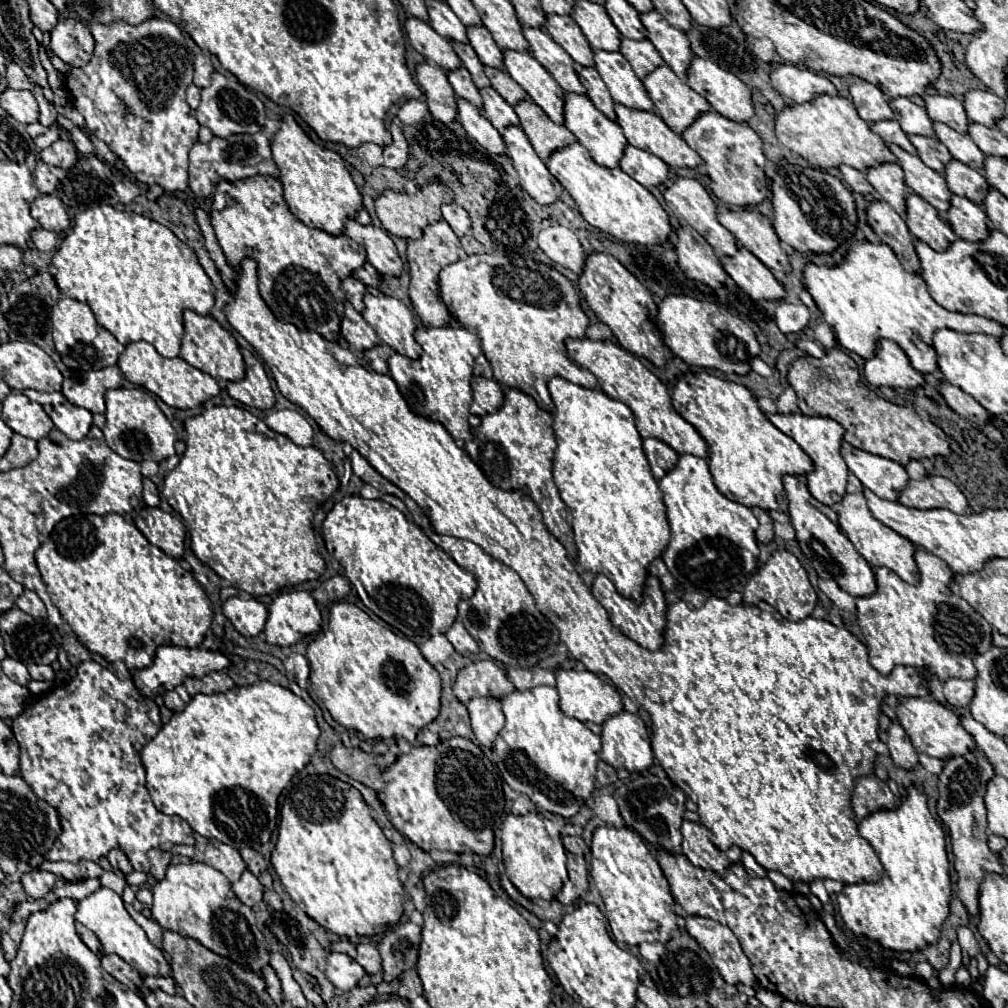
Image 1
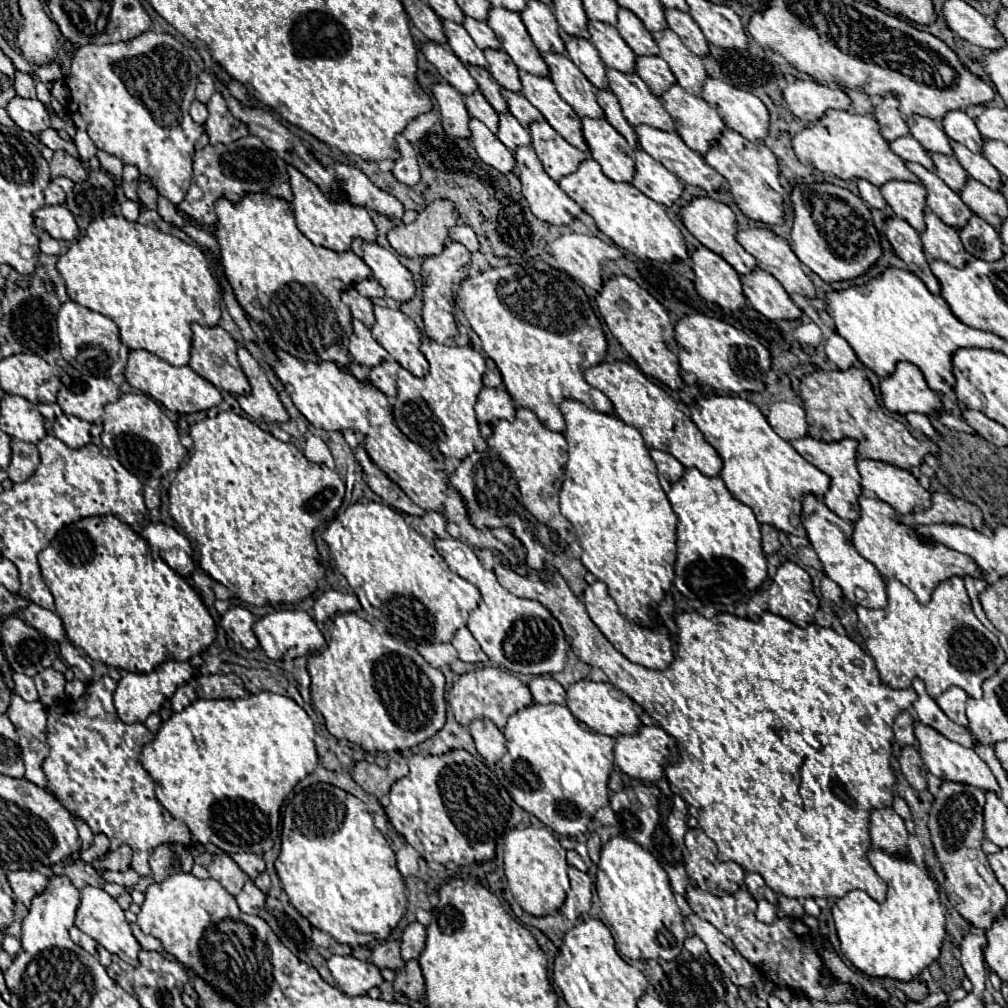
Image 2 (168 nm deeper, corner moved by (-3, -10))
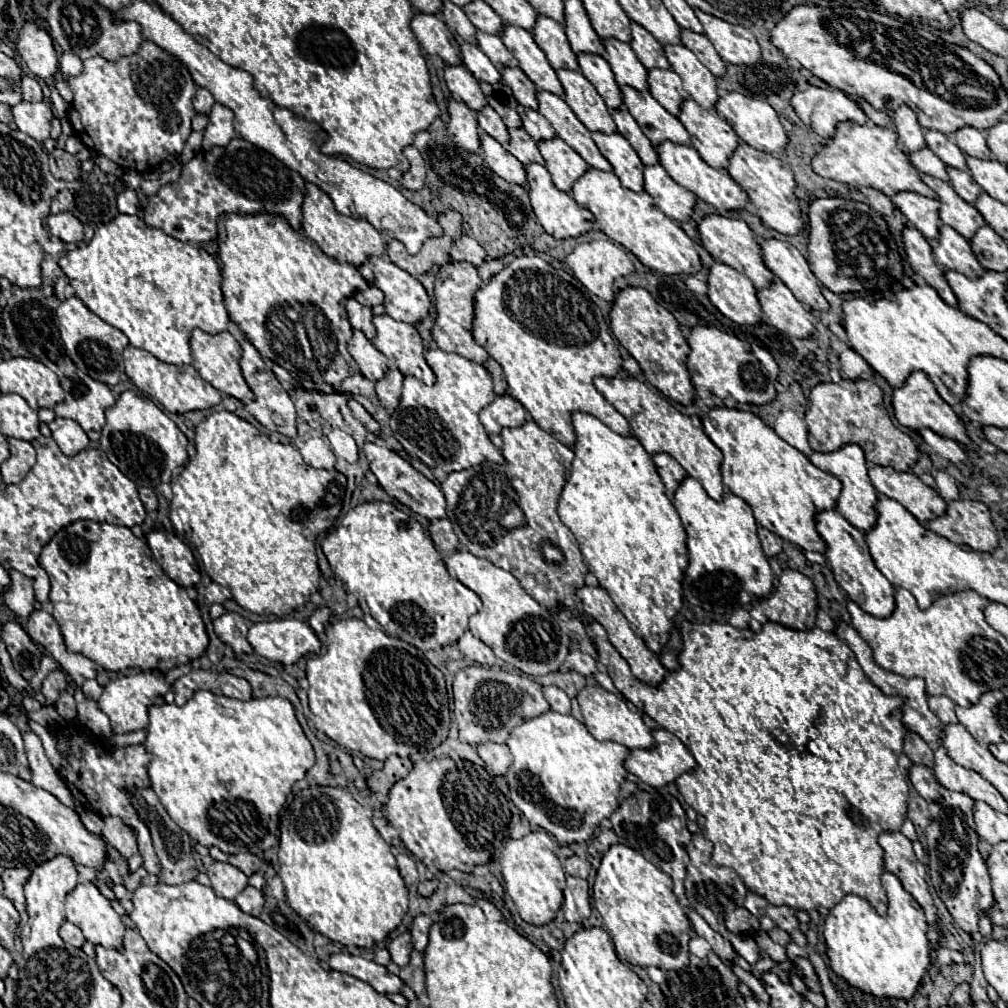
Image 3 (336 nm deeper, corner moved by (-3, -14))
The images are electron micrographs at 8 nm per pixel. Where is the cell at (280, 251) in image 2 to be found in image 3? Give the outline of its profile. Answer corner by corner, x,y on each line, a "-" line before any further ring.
220,215
218,217
218,257
222,263
222,293
230,319
244,331
264,361
276,363
300,379
314,383
340,385
346,377
358,373
358,365
348,353
352,325
348,321
344,301
356,291
368,289
360,271
350,263
340,263
322,253
322,249
294,231
280,215

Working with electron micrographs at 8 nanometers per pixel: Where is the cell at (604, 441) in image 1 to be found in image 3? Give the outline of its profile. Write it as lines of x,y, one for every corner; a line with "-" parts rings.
574,413
572,423
578,437
574,445
576,457
572,461
570,479
558,501
560,521
574,533
584,563
628,619
632,631
644,639
650,651
660,655
670,639
674,617
682,609
682,579
688,567
686,529
676,507
664,493
664,483
652,457
636,437
622,437
588,413

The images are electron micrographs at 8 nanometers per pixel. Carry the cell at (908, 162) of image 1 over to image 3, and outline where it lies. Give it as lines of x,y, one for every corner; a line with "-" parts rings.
920,173
920,177
922,177
922,181
924,181
930,189
934,189
934,191
938,193
938,197
940,197
940,203
942,203
940,219
942,219
942,223
950,225
952,229
956,229
956,231
958,231
962,237
966,237
966,239
972,239
974,233
976,233
982,225
986,225
986,221
984,221
984,217
980,215
980,211
978,211
974,205
966,203
966,201
952,189
950,183
940,181
940,179
936,179
936,177
930,177
930,175
926,175
926,173

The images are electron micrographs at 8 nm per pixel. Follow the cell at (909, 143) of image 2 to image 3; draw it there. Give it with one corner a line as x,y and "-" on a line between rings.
926,147
926,149
920,149
920,151
916,151
916,153
910,153
908,157
910,157
912,165
914,165
918,171
922,171
922,173
926,173
926,175
932,175
932,177
936,177
936,179
948,181
946,165
944,165
928,147

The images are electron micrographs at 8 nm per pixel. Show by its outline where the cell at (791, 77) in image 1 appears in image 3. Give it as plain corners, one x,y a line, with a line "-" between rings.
803,79
796,82
792,107
806,127
828,139
834,135
836,125
852,121
864,125
868,117
864,111
838,89
820,89

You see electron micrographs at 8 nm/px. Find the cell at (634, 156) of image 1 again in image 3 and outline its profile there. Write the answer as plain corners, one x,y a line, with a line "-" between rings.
662,165
644,167
644,189
666,217
678,223
684,223
692,217
696,195
678,185

